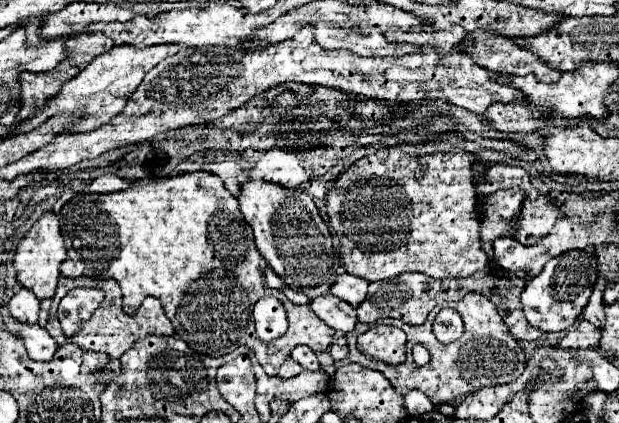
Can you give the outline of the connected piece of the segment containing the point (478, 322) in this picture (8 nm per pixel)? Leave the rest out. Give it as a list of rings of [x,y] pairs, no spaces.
[[[466,294],[458,302],[446,302],[446,306],[460,312],[466,330],[462,338],[454,344],[426,344],[432,356],[426,366],[416,366],[410,354],[412,346],[418,342],[418,326],[408,326],[402,320],[394,318],[384,320],[384,324],[402,328],[408,336],[408,358],[398,366],[388,366],[388,370],[380,370],[390,380],[396,392],[406,394],[408,390],[420,390],[430,398],[432,404],[444,404],[454,402],[458,396],[476,392],[484,386],[508,384],[524,372],[526,354],[520,348],[518,340],[510,334],[510,330],[506,330],[506,324],[502,322],[498,310],[494,310],[494,302],[490,302],[482,294]]]

